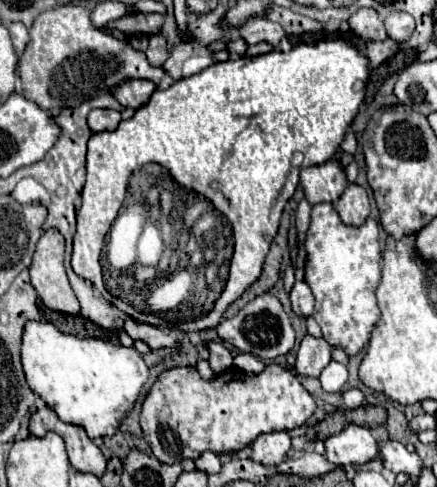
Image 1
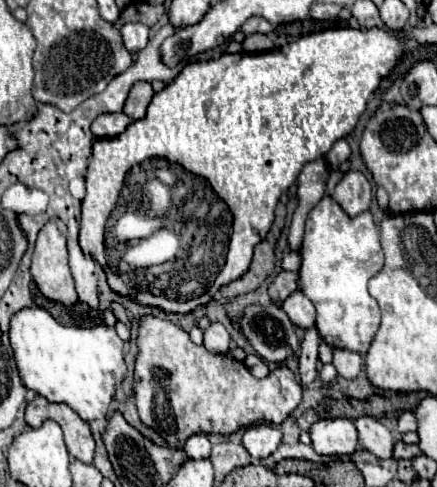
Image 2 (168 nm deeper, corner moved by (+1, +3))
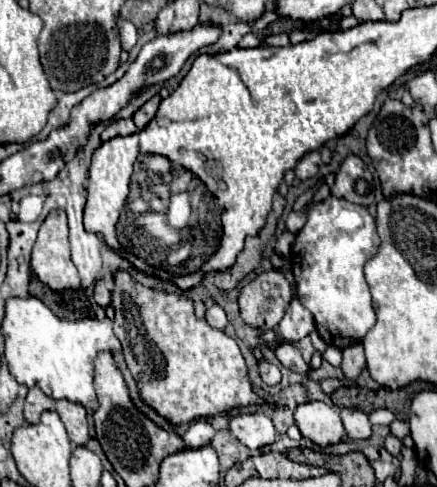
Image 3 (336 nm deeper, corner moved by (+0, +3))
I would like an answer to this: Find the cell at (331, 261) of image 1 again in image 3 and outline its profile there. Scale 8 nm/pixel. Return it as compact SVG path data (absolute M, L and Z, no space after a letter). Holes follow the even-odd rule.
M329 196L322 203L310 205L308 221L296 235L290 259L292 259L292 273L296 279L296 297L312 311L316 331L328 345L344 349L348 345L360 343L364 335L374 327L376 311L370 287L364 279L364 265L378 253L378 249L380 249L380 237L376 231L376 223L374 217L364 207L356 207L354 203L348 203L334 196Z

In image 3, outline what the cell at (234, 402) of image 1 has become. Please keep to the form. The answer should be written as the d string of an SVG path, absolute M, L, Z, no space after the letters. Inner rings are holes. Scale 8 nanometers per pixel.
M116 273L112 289L112 307L116 311L114 331L122 343L126 365L134 379L138 377L138 391L142 401L152 407L170 425L190 423L194 419L210 419L222 413L230 413L236 407L266 405L266 399L252 389L248 367L234 339L222 331L212 331L206 319L196 319L194 305L186 297L176 297L132 283L128 273Z

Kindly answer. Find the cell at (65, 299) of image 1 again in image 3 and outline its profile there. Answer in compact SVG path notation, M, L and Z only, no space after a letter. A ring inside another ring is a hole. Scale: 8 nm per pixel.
M62 209L50 211L44 219L32 249L32 269L38 279L54 291L80 289L80 277L70 259L68 225Z

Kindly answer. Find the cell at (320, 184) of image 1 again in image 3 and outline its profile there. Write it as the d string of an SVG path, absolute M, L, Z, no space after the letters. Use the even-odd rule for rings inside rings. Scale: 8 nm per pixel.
M312 151L312 153L304 155L304 157L298 161L294 173L296 173L297 178L304 181L316 177L316 175L318 175L318 169L320 169L320 153L318 153L318 151Z

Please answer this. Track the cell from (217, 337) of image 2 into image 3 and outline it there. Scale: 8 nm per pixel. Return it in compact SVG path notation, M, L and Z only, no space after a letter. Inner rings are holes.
M212 305L212 307L208 307L208 309L206 309L206 321L208 321L208 325L210 325L210 327L220 329L220 331L224 331L224 327L228 325L226 313L224 313L224 311L222 311L222 307L218 307L218 305Z

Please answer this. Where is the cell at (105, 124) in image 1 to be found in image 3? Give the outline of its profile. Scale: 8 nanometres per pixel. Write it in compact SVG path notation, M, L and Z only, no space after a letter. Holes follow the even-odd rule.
M114 119L114 121L110 121L110 123L106 125L106 129L102 131L100 139L102 139L102 141L108 141L108 139L112 139L112 137L130 135L130 133L134 133L134 131L136 131L136 125L134 125L132 119Z

